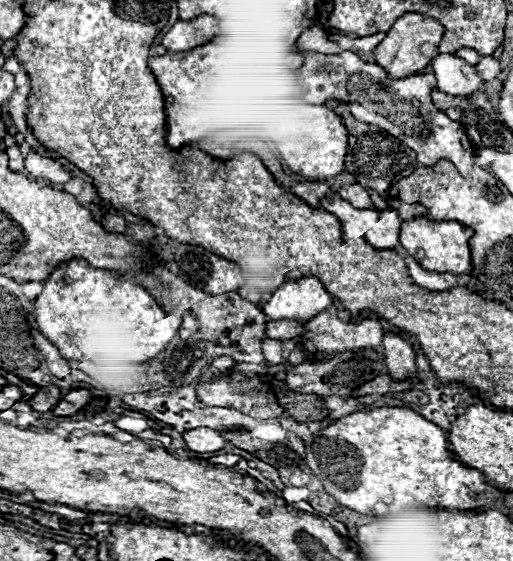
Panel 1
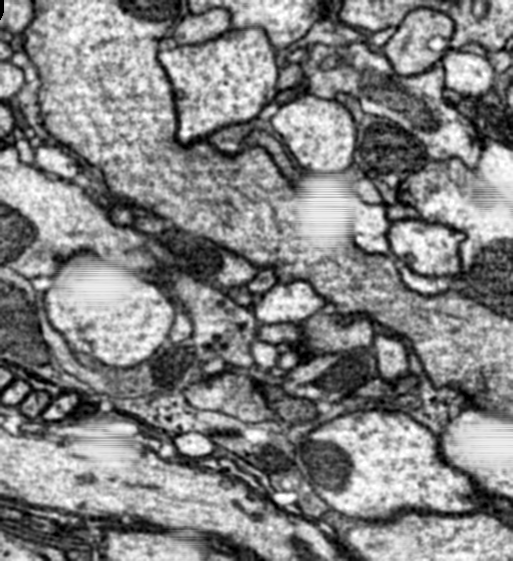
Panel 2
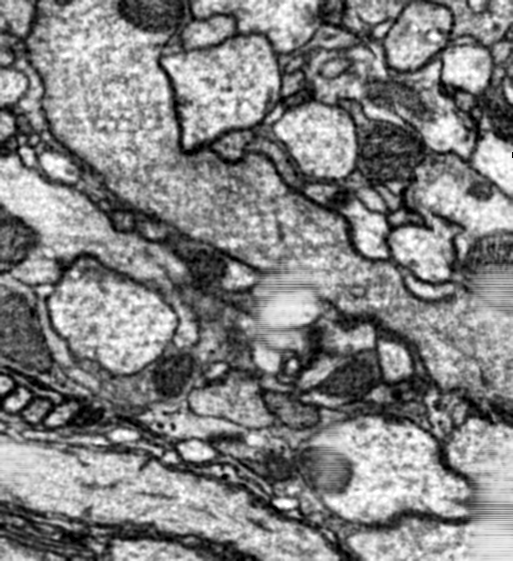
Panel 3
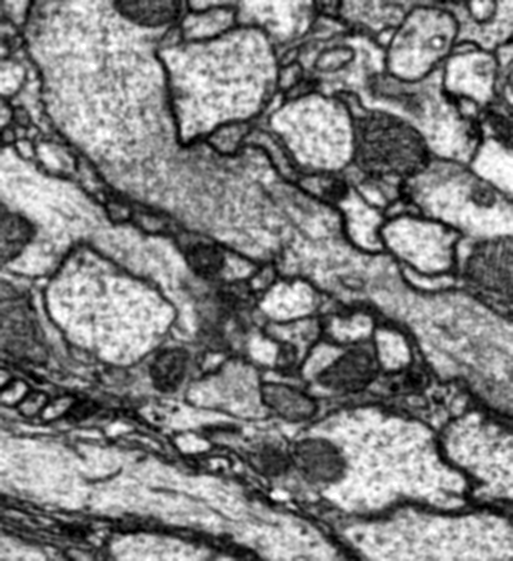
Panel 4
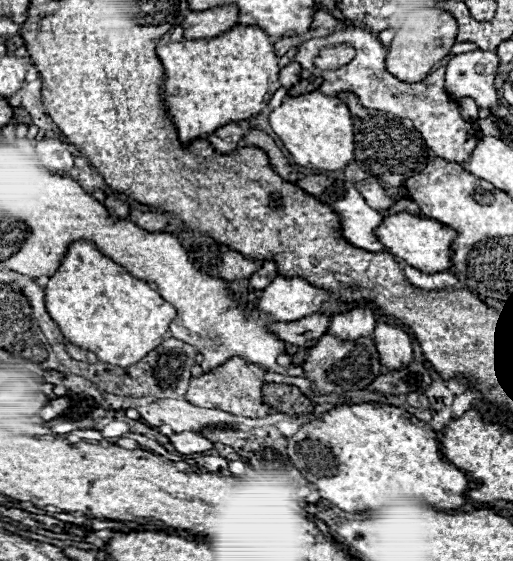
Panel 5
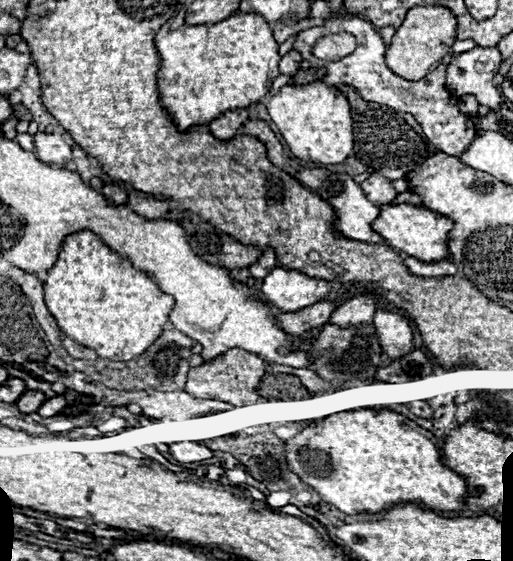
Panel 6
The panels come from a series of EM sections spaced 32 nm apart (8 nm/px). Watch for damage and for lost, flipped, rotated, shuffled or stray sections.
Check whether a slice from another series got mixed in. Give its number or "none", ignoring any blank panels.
none

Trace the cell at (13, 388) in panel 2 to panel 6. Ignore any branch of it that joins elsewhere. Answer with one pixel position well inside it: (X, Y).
(11, 391)

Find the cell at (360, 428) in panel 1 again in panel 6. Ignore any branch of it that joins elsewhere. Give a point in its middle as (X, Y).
(363, 460)

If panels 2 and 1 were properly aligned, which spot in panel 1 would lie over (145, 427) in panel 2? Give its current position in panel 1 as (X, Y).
(154, 422)

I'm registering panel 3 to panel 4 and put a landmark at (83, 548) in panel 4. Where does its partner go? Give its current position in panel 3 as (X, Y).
(86, 555)

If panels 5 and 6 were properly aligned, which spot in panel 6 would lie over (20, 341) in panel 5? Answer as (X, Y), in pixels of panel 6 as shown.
(20, 339)

